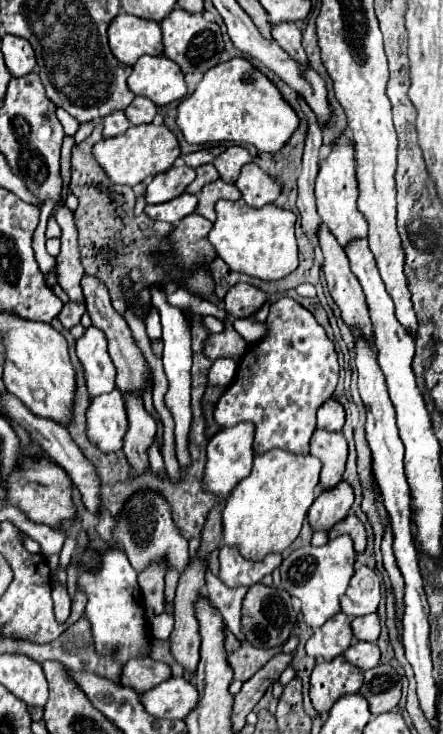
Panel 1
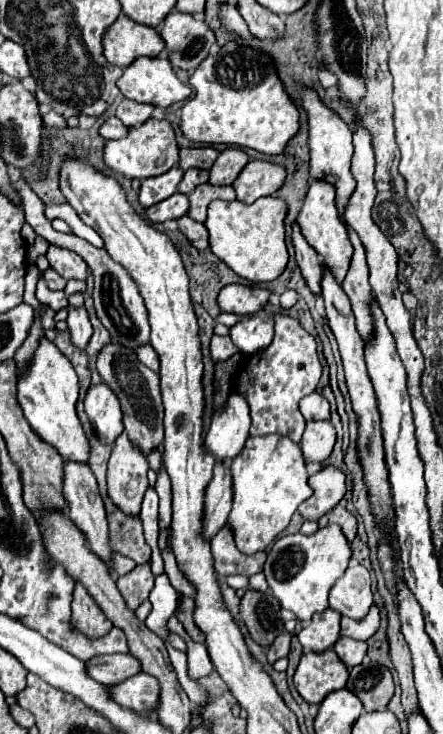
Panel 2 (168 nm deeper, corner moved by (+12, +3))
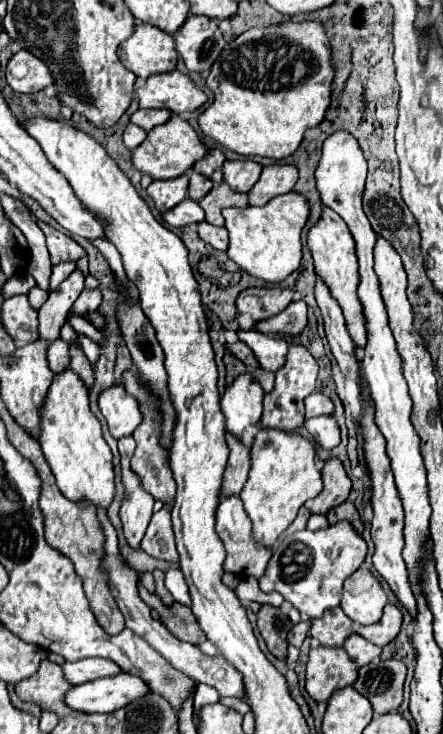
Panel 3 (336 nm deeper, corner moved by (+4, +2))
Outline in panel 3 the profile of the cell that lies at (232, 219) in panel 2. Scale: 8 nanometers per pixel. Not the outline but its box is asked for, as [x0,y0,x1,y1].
[224,193,308,283]

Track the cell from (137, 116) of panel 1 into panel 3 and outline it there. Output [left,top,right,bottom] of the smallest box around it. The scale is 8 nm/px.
[130,109,170,129]

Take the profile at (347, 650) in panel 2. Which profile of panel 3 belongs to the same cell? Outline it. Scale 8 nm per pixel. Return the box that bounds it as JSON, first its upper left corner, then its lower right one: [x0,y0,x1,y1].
[344,633,380,667]

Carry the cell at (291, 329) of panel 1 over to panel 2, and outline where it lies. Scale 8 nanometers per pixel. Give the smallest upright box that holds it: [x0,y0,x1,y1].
[234,316,322,442]

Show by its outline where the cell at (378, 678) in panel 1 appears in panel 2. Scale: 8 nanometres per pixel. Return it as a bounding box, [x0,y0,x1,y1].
[346,660,394,712]

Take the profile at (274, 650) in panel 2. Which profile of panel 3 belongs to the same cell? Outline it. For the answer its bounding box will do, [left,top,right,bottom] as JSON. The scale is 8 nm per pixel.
[288,621,310,647]

